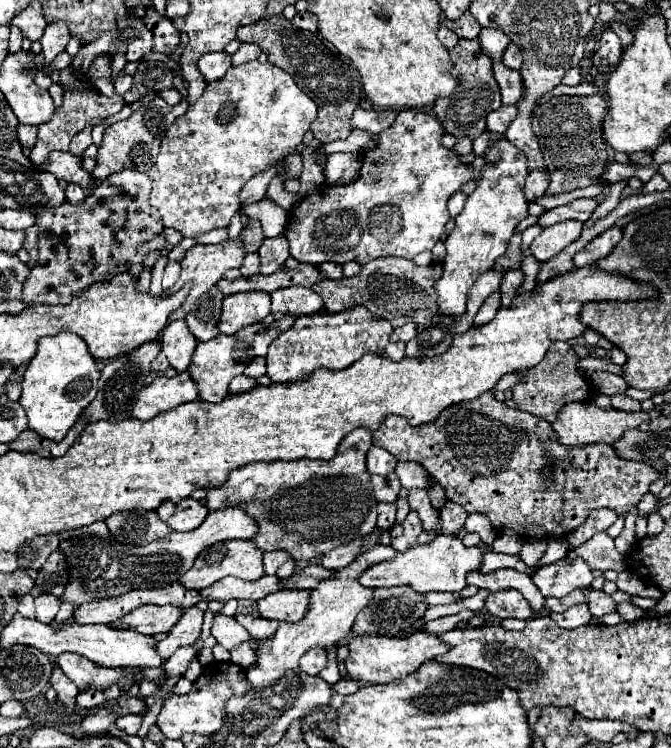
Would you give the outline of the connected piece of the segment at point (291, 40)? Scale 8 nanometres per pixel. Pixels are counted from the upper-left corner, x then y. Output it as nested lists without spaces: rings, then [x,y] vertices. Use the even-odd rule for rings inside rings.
[[[283,15],[241,27],[237,31],[237,39],[243,43],[259,45],[261,51],[267,55],[269,63],[287,71],[297,83],[297,87],[317,103],[319,113],[311,125],[311,131],[315,133],[317,141],[331,143],[349,137],[349,133],[353,131],[351,115],[359,107],[361,99],[359,73],[349,59],[333,51],[319,35],[309,31],[297,31],[297,27],[293,27],[293,23],[287,21]]]

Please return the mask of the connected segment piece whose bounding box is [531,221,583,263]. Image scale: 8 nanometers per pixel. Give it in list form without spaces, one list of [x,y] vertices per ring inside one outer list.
[[[565,221],[565,223],[557,223],[557,225],[551,225],[551,227],[545,227],[535,237],[535,241],[531,243],[533,257],[539,263],[549,261],[559,251],[563,251],[567,245],[571,245],[575,239],[579,239],[581,229],[583,229],[583,223],[579,223],[579,221]]]

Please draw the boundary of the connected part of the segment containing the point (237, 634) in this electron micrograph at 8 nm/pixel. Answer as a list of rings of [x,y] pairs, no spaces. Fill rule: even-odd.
[[[217,613],[213,619],[211,635],[215,637],[217,645],[221,645],[225,649],[233,649],[243,641],[251,641],[251,635],[233,617],[227,617],[221,613]]]

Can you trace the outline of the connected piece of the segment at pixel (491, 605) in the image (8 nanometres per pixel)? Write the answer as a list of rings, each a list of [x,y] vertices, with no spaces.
[[[495,591],[487,597],[485,609],[497,619],[531,619],[533,611],[519,591]]]

